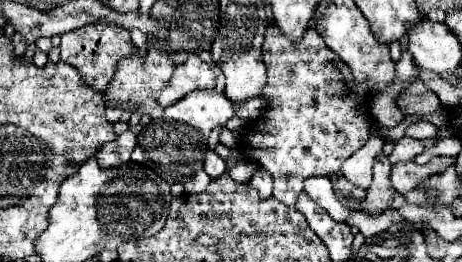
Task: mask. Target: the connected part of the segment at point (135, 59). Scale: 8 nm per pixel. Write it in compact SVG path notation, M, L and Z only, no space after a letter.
M148 43L148 57L146 57L146 61L140 61L140 53L138 53L138 49L134 49L134 53L130 55L130 59L126 57L118 65L118 71L116 71L114 79L108 85L108 89L106 89L106 93L108 93L108 105L110 107L124 107L128 111L140 109L142 113L152 115L152 119L158 119L164 113L164 109L156 103L156 99L150 99L150 95L162 91L162 87L166 87L166 83L170 81L170 75L172 75L172 63L168 61L168 57L166 57L164 51L156 51Z

